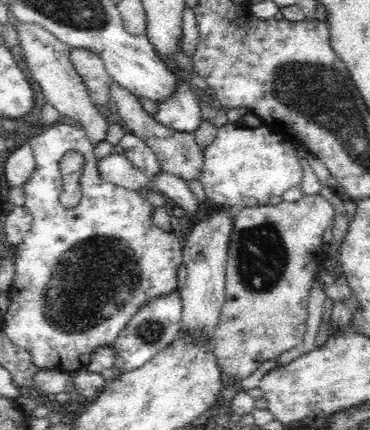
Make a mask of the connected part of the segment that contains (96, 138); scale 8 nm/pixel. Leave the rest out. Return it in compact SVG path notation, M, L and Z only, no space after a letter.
M17 26L17 32L23 62L27 64L26 67L31 74L31 78L39 84L47 103L55 107L60 115L66 117L67 121L76 123L85 130L87 139L93 145L105 141L108 128L112 122L107 118L110 111L97 108L93 104L93 98L89 97L82 76L77 74L70 61L70 50L72 48L43 28Z

